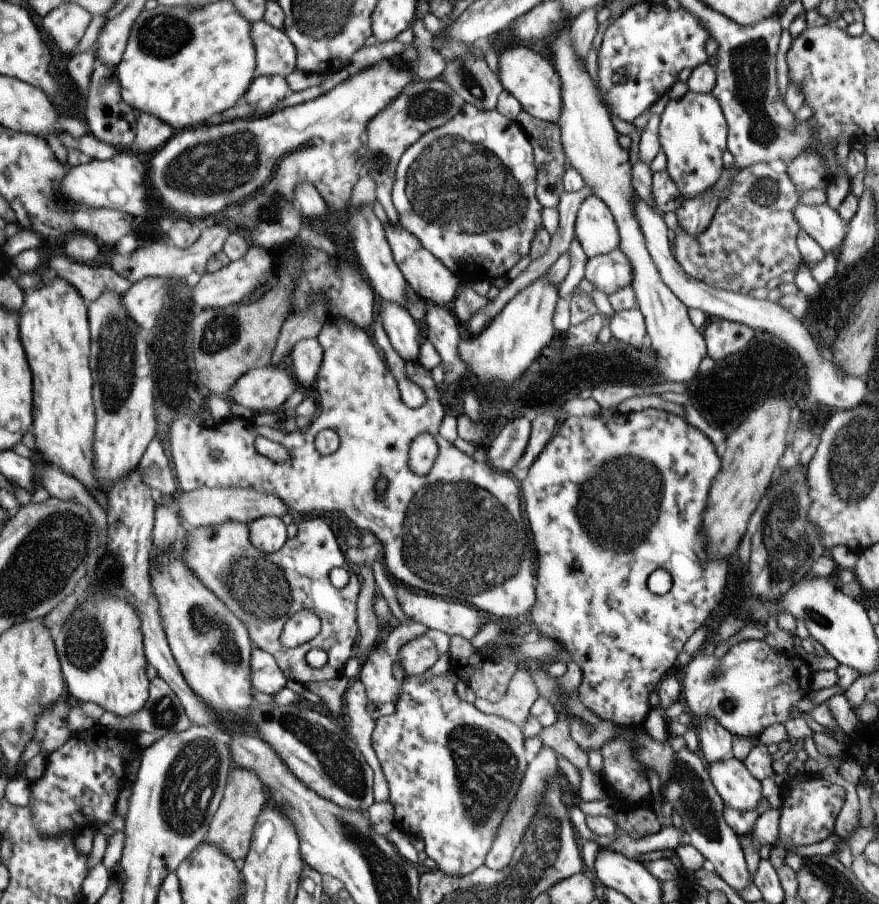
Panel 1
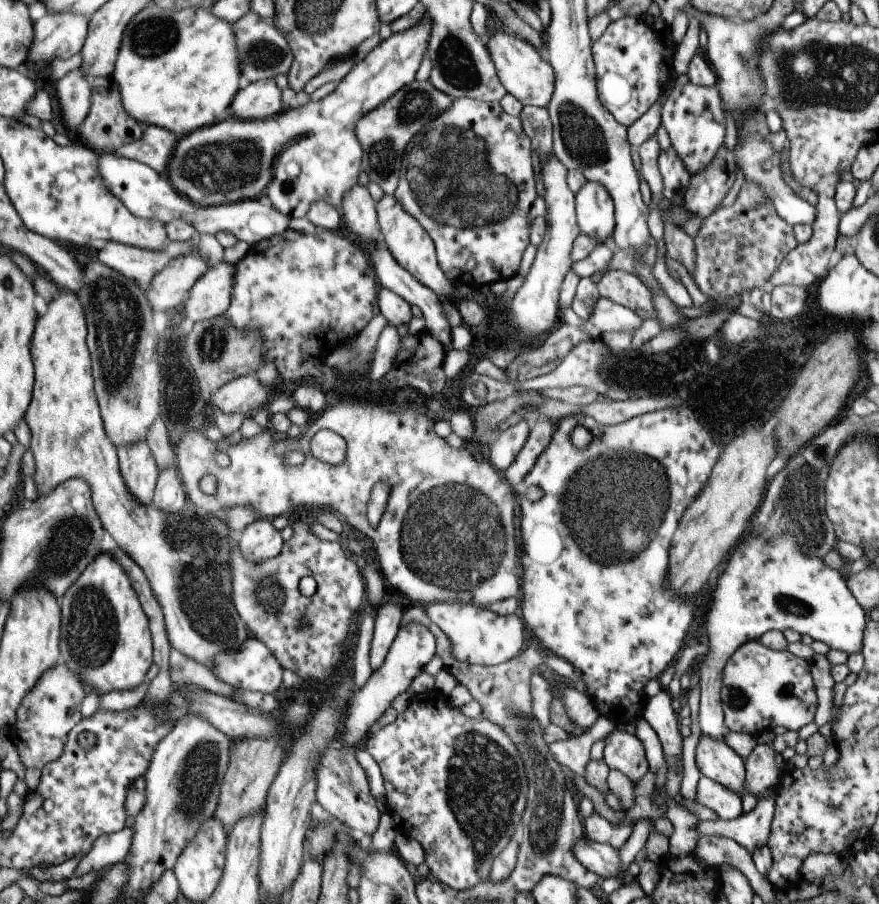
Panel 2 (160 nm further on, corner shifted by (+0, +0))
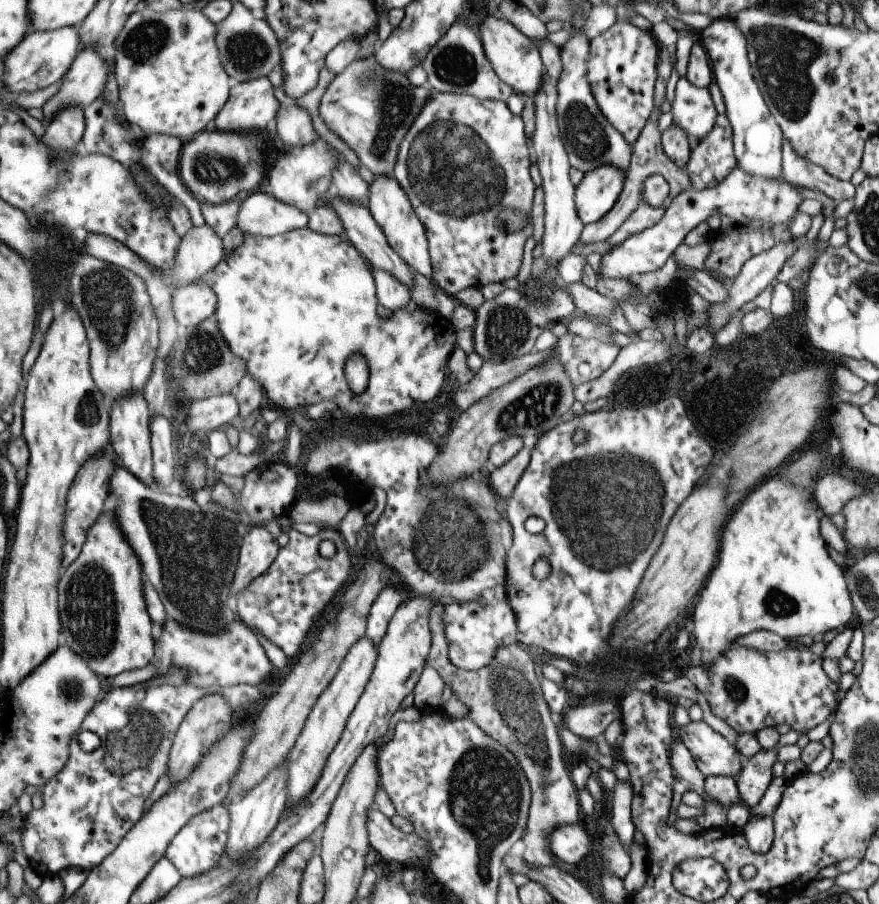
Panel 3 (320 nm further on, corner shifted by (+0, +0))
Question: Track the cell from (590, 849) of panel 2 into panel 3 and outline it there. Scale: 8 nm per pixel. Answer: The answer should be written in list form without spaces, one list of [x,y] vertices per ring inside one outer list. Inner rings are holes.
[[[581,823],[556,826],[546,836],[546,841],[552,856],[567,864],[577,864],[588,849],[595,847]]]

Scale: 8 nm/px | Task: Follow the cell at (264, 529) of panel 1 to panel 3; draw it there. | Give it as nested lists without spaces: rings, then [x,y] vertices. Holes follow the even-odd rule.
[[[253,524],[248,528],[238,552],[234,582],[230,584],[232,597],[269,568],[279,547],[263,526]]]

